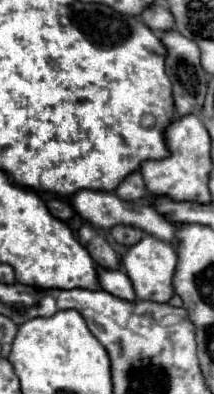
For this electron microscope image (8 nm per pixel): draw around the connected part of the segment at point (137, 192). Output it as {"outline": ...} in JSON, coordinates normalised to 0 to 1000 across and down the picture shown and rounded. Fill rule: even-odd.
{"outline":[[[621,437],[603,442],[565,472],[537,482],[547,497],[565,497],[565,508],[584,513],[650,513],[659,503],[678,503],[687,492],[687,477],[678,477],[678,462],[659,452],[659,437]]]}

